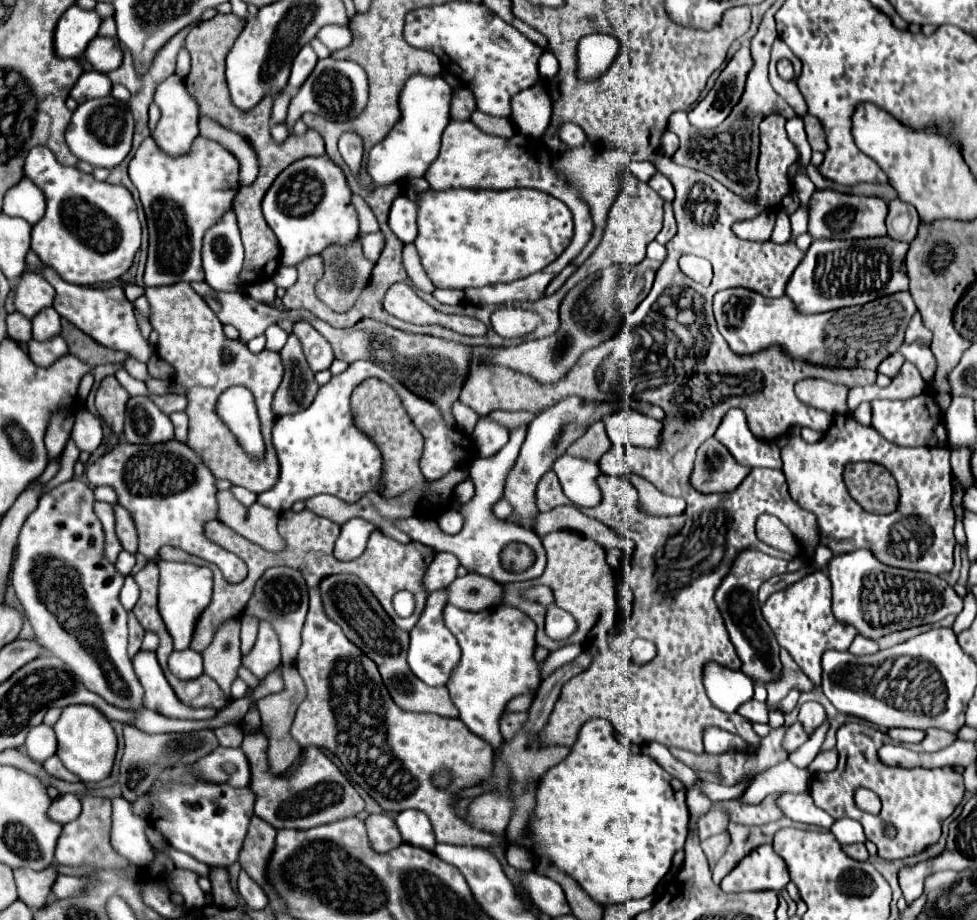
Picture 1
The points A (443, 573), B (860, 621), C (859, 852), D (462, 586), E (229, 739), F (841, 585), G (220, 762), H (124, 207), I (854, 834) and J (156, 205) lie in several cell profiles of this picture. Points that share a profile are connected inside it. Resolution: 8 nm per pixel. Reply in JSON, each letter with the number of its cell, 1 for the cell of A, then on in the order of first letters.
{"A":1,"B":2,"C":3,"D":4,"E":5,"F":2,"G":6,"H":7,"I":8,"J":9}

